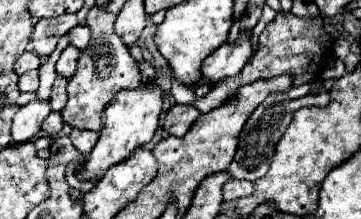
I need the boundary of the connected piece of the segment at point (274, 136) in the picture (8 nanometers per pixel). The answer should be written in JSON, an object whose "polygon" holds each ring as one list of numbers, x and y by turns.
{"polygon":[[321,89,319,93,309,93,305,97,299,97,299,99,285,99,285,97,279,97,279,95,269,95,253,113,251,117,247,119,243,131,241,131,241,137,239,137,239,145,237,145,237,151,235,151,235,157,229,165,229,173,233,179,245,179,245,181,257,181,261,179,267,171,269,171,269,165,275,157,275,145,277,141,281,139,281,135,285,133,285,129,289,127,291,119,293,119,293,113,301,107,311,107,311,105,319,105,319,107,325,107,329,103,329,93,327,89]]}

